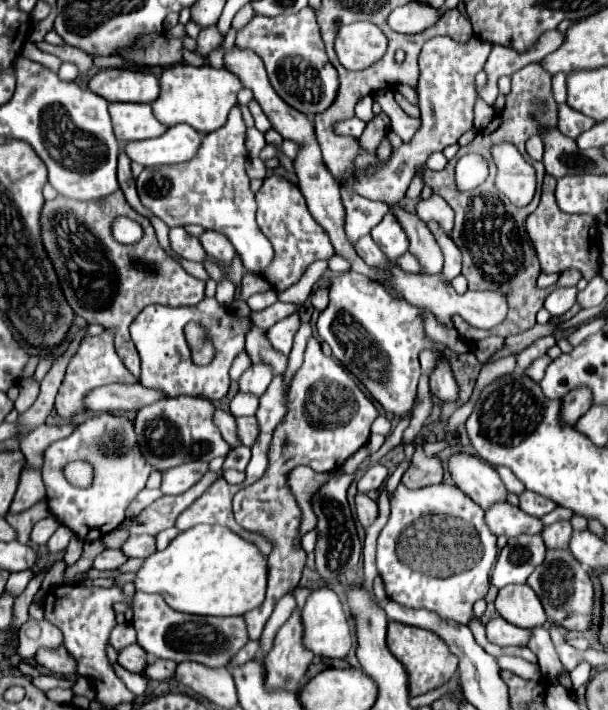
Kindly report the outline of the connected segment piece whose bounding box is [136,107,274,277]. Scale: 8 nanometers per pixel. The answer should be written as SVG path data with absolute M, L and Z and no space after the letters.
M234 107L228 121L218 131L204 135L198 157L180 165L148 167L136 179L140 201L168 227L176 225L200 225L204 229L218 231L228 237L236 253L242 259L246 273L264 275L264 269L272 263L272 245L256 225L256 201L250 191L250 179L244 173L246 151L246 123L240 107Z

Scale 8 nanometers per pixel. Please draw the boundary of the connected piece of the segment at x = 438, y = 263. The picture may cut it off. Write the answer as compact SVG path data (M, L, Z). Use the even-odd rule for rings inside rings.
M398 205L390 207L390 213L396 215L402 229L406 231L410 239L410 253L418 257L420 265L424 267L424 273L440 273L442 271L442 251L428 229L428 225L414 213L408 213L400 209Z

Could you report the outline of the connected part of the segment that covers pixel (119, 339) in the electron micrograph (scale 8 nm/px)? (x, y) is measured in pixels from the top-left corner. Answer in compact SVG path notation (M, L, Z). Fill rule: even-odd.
M122 191L92 203L66 199L62 195L54 201L46 201L42 209L42 233L44 247L60 277L62 291L76 315L88 323L112 329L118 357L124 361L128 371L140 379L140 357L128 333L130 323L152 303L170 307L190 307L200 303L204 299L202 281L188 275L180 263L168 257L168 253L158 245L148 217L132 211ZM120 215L126 215L144 227L144 237L138 243L122 245L114 241L110 225Z

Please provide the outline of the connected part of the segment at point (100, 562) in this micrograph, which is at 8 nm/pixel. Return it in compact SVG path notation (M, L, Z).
M106 549L94 559L92 567L98 571L112 571L118 569L122 563L126 563L126 557L122 555L120 549Z

